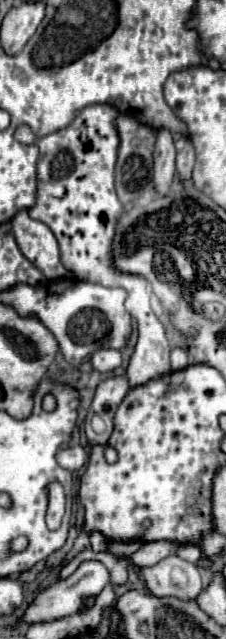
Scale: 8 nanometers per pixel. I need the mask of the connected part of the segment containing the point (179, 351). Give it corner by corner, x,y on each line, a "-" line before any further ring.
176,347
172,349
172,369
178,371
178,369
184,369
188,365
188,353
184,347

